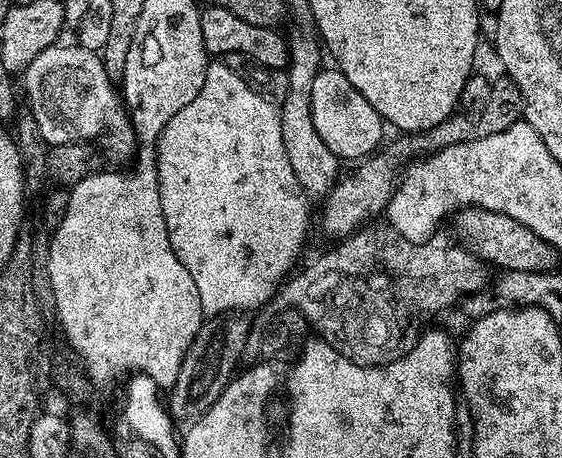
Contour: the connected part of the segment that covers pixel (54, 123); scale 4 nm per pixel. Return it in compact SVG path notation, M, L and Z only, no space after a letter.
M59 43L33 58L31 64L20 73L20 88L26 91L30 99L28 109L35 116L40 126L40 134L50 146L70 141L97 141L101 132L106 132L106 144L118 156L126 156L136 145L134 127L130 124L129 115L123 105L122 97L116 84L109 80L102 65L99 53Z

